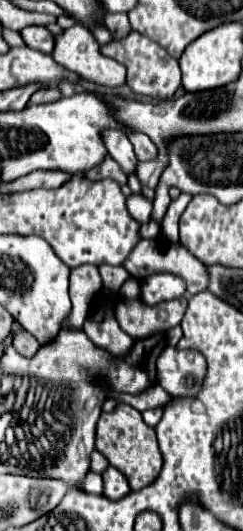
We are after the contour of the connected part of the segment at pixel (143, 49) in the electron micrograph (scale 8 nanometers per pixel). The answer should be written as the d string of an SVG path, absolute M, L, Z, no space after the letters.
M130 31L122 39L112 39L110 43L102 45L100 51L102 51L102 55L106 55L106 57L110 57L110 59L114 59L126 67L126 85L136 95L156 97L156 99L172 99L180 87L178 59L168 55L166 49L162 49L158 43L154 43L152 39L148 39L140 33Z

